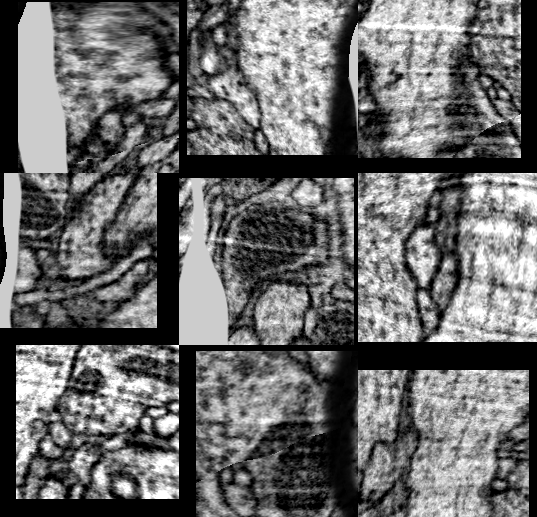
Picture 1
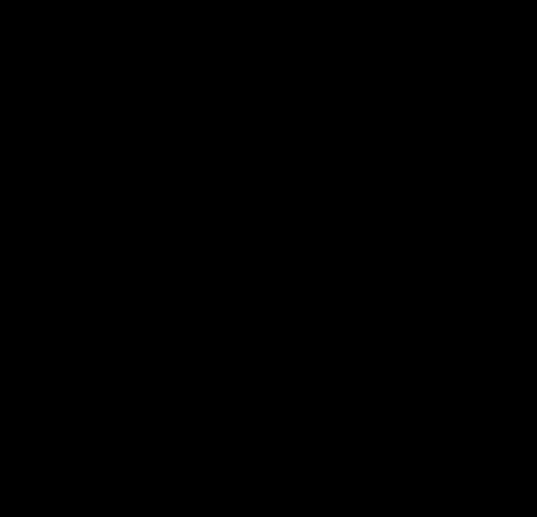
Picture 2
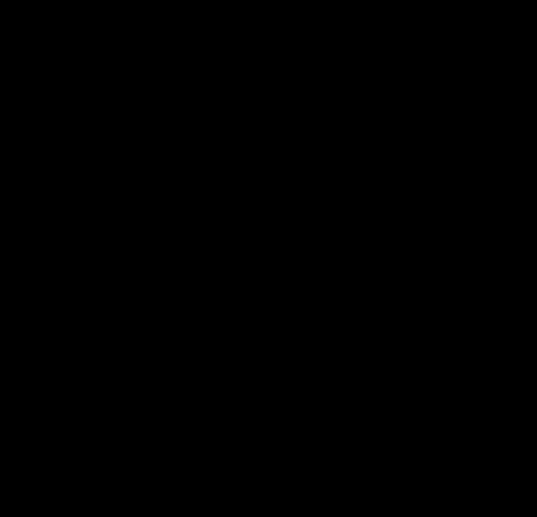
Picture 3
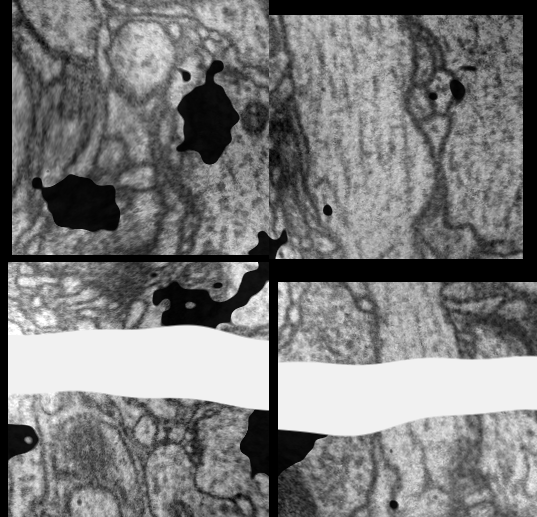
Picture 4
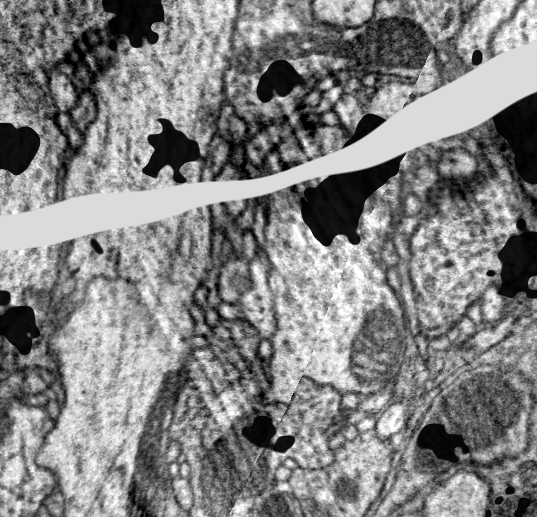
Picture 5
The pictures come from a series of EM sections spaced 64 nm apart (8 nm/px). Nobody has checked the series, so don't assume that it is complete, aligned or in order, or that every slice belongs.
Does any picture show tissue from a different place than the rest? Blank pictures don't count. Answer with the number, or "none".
none

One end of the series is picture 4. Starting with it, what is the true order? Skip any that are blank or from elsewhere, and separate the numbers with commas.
4, 1, 5

